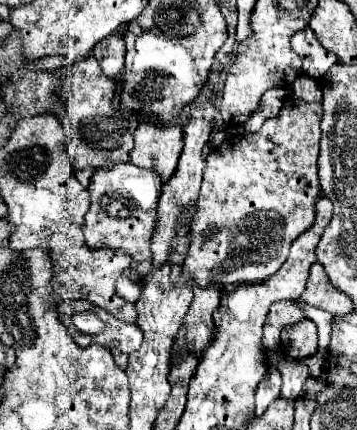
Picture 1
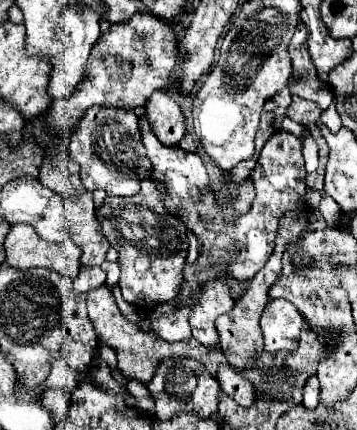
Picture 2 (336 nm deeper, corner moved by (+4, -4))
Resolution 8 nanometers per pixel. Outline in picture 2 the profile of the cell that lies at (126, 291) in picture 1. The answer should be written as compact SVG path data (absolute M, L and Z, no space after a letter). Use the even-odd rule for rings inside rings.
M150 178L146 182L142 182L142 190L134 196L120 196L120 198L110 198L106 196L102 208L98 210L96 218L102 224L102 234L108 238L110 246L114 246L120 254L120 290L126 302L134 304L140 310L152 310L158 304L166 304L172 302L180 296L180 286L184 282L182 270L184 270L184 260L188 254L188 236L186 236L186 226L184 222L170 214L168 208L162 204L162 184L158 182L150 182Z

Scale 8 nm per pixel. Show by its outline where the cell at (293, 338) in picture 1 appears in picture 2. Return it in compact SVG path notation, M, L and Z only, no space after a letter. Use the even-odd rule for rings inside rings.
M270 300L260 316L260 326L264 332L264 350L280 352L298 348L300 332L304 326L302 314L286 300Z

